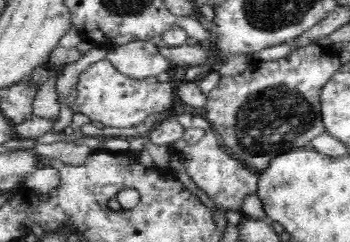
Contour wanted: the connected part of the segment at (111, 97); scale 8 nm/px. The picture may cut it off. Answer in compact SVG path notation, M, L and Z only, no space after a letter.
M108 59L92 63L78 81L78 101L74 107L74 115L86 115L96 123L104 123L106 127L136 127L146 117L154 113L172 111L174 105L174 85L160 83L156 77L146 79L132 79L114 69L114 63Z

